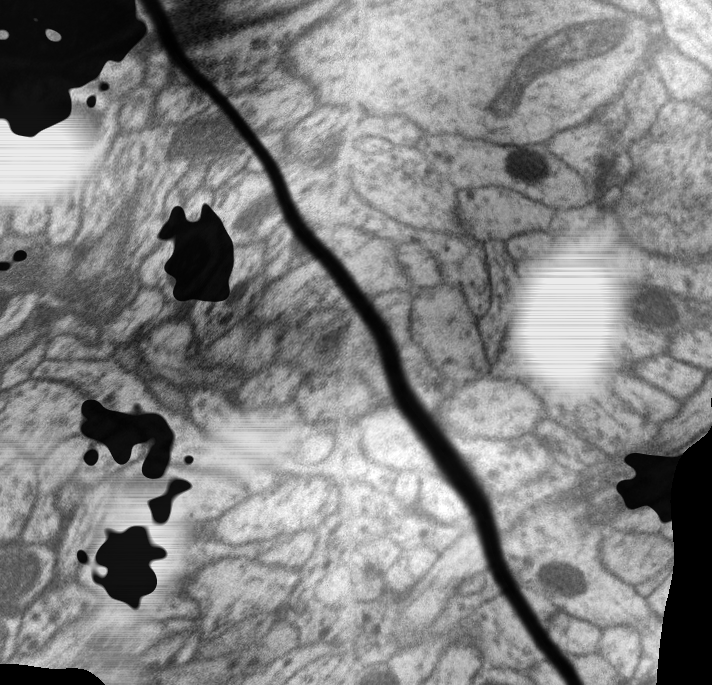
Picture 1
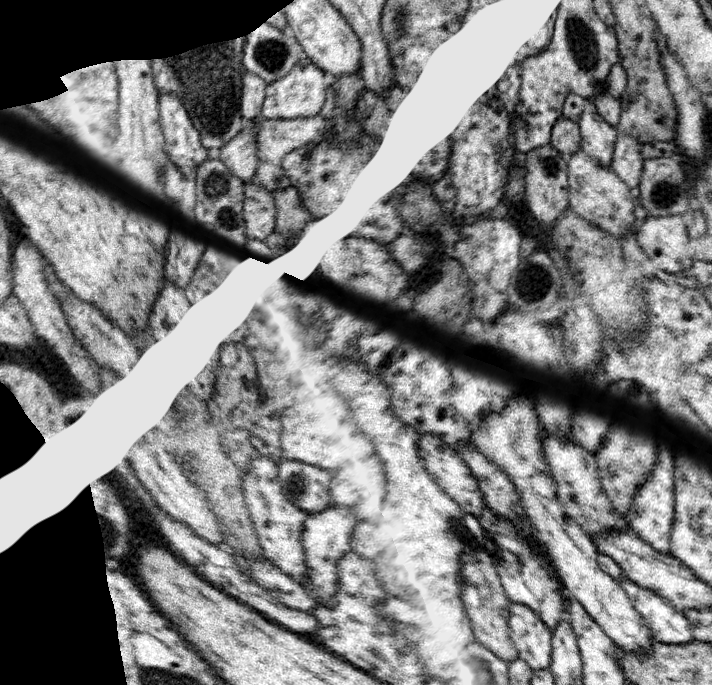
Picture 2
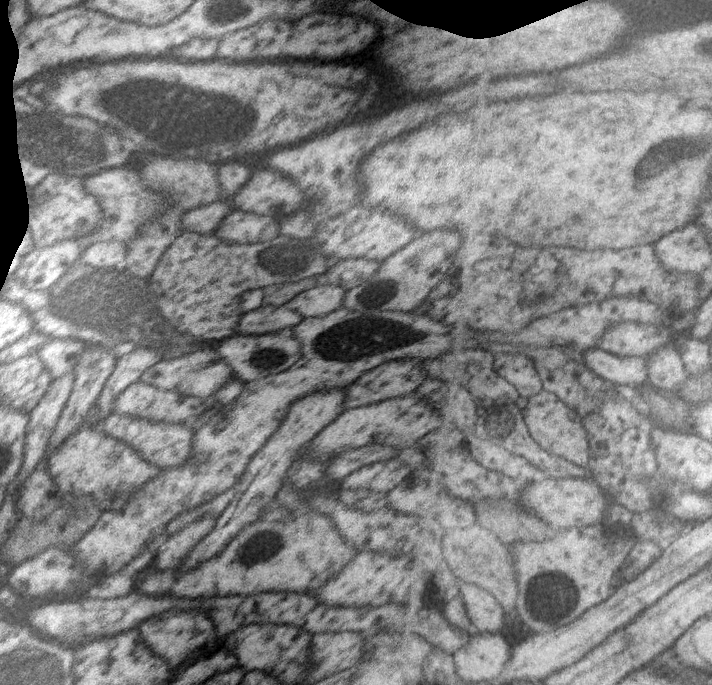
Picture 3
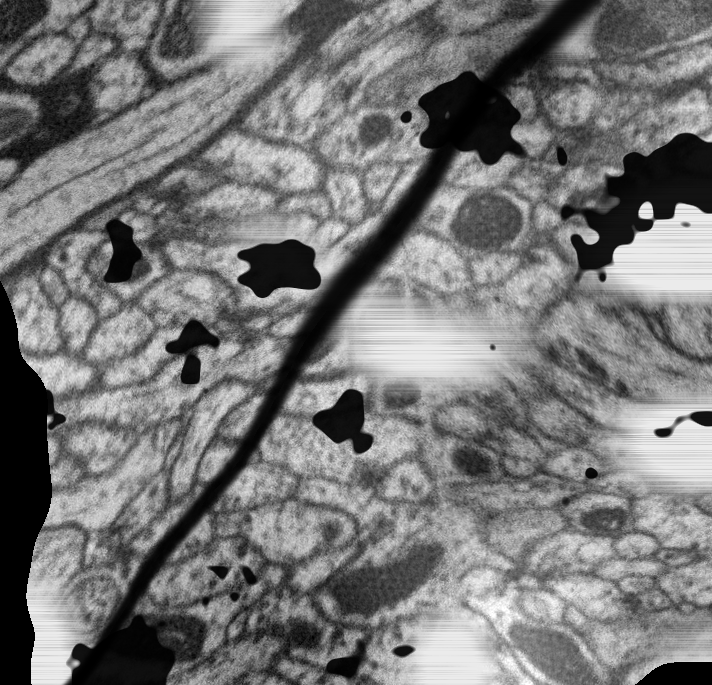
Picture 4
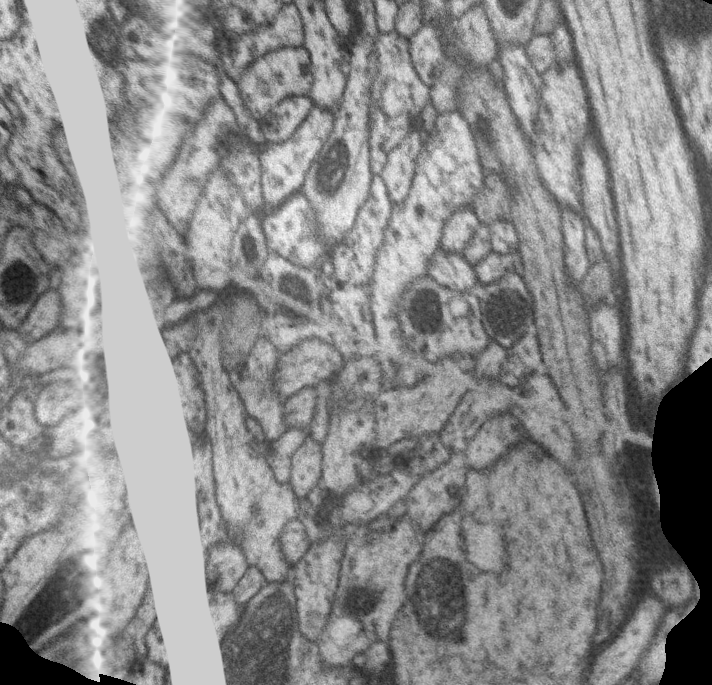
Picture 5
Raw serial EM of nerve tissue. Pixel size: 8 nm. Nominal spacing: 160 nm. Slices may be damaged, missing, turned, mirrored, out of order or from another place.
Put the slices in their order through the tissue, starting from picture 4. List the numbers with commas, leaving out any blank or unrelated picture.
4, 2, 5, 1, 3

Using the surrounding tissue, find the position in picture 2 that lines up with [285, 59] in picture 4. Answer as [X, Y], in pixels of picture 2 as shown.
[214, 609]

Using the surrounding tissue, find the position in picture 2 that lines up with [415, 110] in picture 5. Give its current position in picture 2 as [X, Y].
[501, 548]

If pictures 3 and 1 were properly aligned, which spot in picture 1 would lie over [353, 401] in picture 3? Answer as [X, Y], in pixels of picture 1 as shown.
[253, 296]

